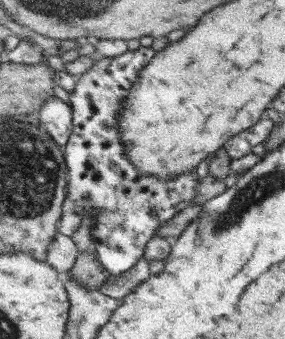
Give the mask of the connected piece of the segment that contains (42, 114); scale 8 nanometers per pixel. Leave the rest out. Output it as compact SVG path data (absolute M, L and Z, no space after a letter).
M51 97L39 111L40 125L47 130L60 148L67 151L67 143L73 134L73 106L58 97Z

